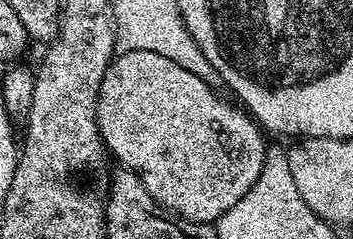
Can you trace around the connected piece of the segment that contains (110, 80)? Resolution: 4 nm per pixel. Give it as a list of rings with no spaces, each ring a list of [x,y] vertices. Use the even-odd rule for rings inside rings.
[[[128,51],[121,60],[115,59],[110,62],[106,69],[106,77],[100,83],[100,95],[98,96],[97,119],[98,129],[102,136],[105,148],[112,151],[113,155],[120,161],[118,162],[123,168],[130,169],[140,179],[140,183],[148,191],[148,195],[152,195],[152,199],[163,209],[177,213],[178,216],[188,219],[189,221],[205,221],[207,223],[217,222],[219,217],[223,217],[232,207],[236,207],[236,203],[240,203],[240,199],[244,199],[244,195],[248,195],[248,191],[256,183],[256,179],[260,179],[260,171],[266,162],[266,154],[268,152],[267,138],[264,136],[263,130],[257,121],[248,113],[244,112],[237,104],[229,105],[222,97],[214,94],[215,86],[208,84],[202,78],[194,75],[194,73],[184,69],[184,67],[174,63],[167,57],[157,55],[152,51]],[[174,181],[178,181],[178,189],[170,189],[174,185]]]

